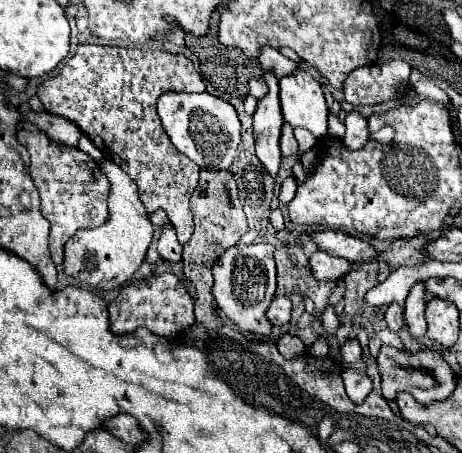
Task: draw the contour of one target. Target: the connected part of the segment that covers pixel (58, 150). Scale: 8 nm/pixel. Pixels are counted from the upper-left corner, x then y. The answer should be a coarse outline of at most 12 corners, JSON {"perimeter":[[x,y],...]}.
{"perimeter":[[17,130],[31,154],[49,250],[107,220],[99,164],[41,130]]}

